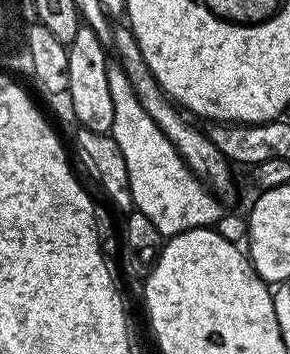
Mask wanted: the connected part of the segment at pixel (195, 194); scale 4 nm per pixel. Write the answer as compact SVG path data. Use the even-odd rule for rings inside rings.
M109 63L106 83L110 86L110 99L114 102L110 134L114 142L118 142L118 150L122 150L122 158L126 158L126 174L130 174L130 194L135 211L146 214L165 238L186 230L219 225L221 201L190 171L178 150L174 150L170 138L158 130L154 118L142 110L142 102L138 102L138 96L119 63Z

